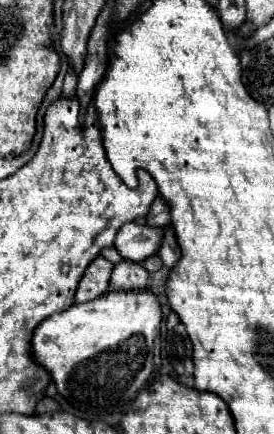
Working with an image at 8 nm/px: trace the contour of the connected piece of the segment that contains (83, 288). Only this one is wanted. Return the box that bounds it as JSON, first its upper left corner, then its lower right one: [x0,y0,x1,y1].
[75,257,113,303]

